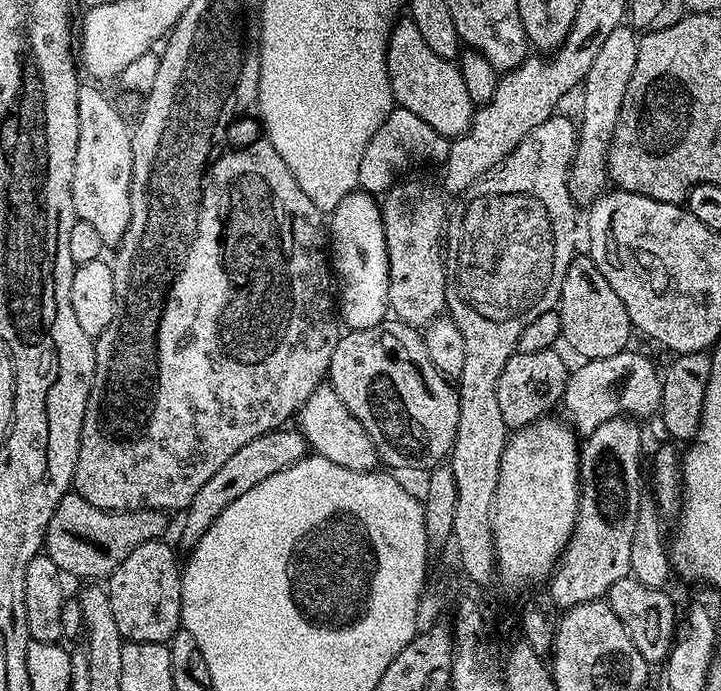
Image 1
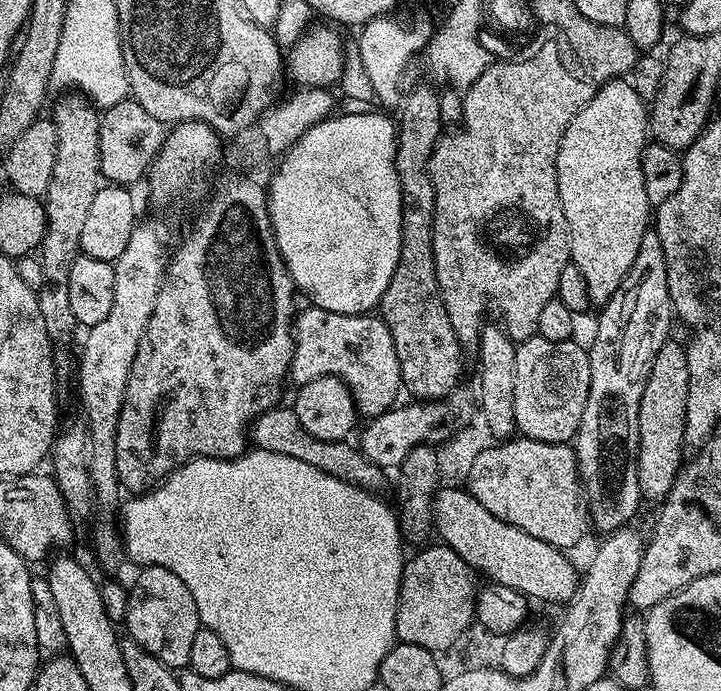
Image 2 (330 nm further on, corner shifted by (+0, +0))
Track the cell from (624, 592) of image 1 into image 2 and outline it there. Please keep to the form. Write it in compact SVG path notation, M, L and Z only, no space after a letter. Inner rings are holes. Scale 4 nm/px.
M441 487L432 503L434 532L443 543L453 548L477 573L485 572L491 583L518 590L533 601L549 600L564 606L576 597L578 568L576 572L561 549L542 542L542 538L534 538L534 534L518 530L518 526L494 518L478 498L460 488Z

